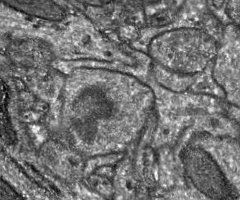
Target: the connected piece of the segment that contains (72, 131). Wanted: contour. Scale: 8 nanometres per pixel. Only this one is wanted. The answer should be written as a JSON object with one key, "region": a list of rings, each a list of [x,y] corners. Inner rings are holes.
{"region":[[[76,69],[66,77],[63,88],[62,131],[67,134],[70,146],[85,158],[125,152],[132,142],[140,138],[150,113],[154,111],[154,100],[151,88],[133,76],[103,69]],[[91,90],[101,94],[107,112],[98,116],[92,127],[85,131],[74,124],[73,108],[75,102]]]}

